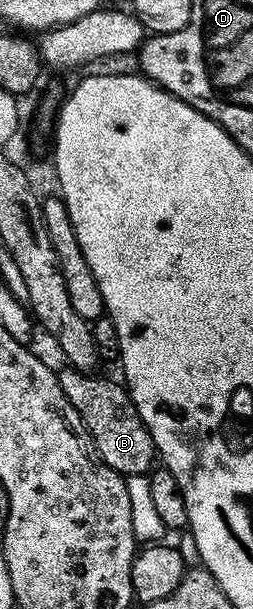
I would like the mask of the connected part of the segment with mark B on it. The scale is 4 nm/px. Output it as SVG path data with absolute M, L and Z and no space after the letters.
M71 366L59 369L58 375L62 394L66 394L70 406L78 410L102 462L125 478L151 473L158 460L156 444L152 441L150 430L142 422L127 387L119 379L107 380L104 376L79 372Z

